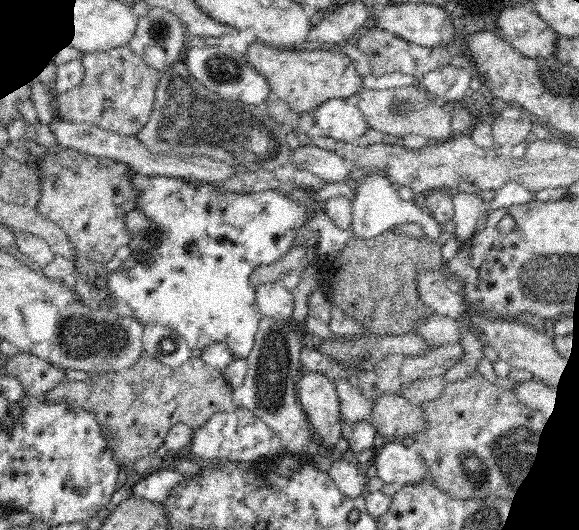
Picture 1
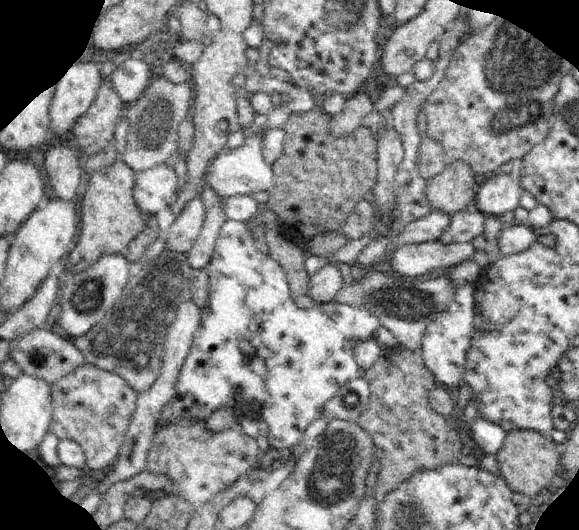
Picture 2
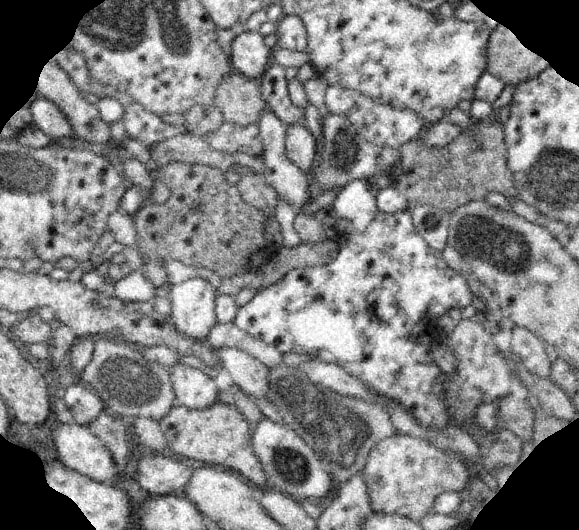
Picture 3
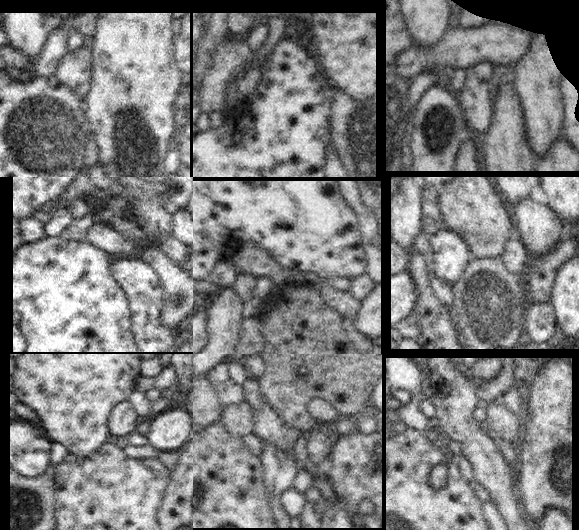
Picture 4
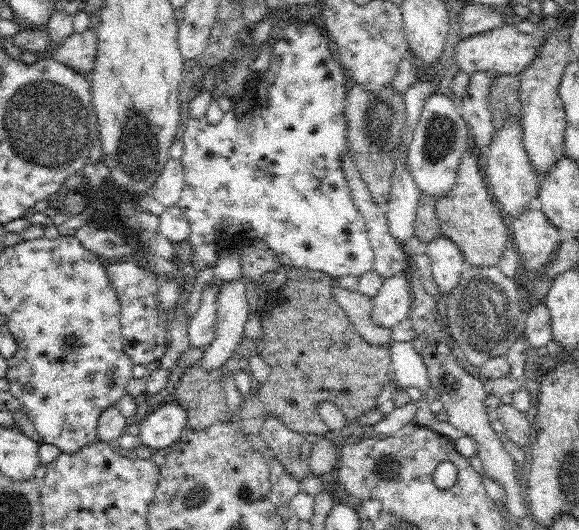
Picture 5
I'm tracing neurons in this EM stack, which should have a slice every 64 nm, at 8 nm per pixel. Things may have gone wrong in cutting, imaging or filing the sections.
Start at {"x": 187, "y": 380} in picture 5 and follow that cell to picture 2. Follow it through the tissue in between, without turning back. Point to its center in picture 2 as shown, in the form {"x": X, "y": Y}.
{"x": 453, "y": 189}

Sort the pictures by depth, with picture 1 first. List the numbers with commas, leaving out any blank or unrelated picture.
1, 2, 3, 4, 5

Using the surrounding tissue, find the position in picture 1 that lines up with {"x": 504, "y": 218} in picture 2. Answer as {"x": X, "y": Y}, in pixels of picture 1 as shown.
{"x": 369, "y": 470}

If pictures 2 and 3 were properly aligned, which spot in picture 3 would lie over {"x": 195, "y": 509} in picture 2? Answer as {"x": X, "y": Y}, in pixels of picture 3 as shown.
{"x": 520, "y": 390}

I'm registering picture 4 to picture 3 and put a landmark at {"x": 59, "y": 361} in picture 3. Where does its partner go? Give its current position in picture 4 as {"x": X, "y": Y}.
{"x": 506, "y": 377}

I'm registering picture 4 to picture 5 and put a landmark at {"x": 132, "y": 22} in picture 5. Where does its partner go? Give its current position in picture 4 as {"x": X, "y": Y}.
{"x": 128, "y": 34}

